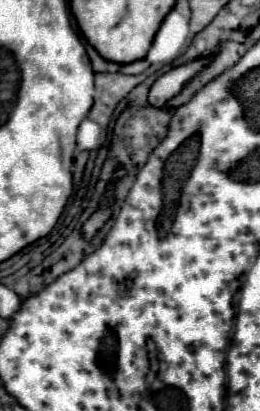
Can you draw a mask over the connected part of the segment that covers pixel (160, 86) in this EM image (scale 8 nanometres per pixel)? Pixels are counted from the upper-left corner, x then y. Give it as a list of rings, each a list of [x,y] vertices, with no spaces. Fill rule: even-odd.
[[[195,59],[195,61],[189,61],[187,65],[181,65],[181,67],[175,67],[175,69],[167,71],[165,75],[161,75],[153,83],[153,87],[149,91],[149,103],[155,105],[155,107],[163,107],[171,97],[175,97],[183,89],[183,85],[195,73],[199,73],[201,67],[205,67],[209,63],[211,63],[211,59]]]

